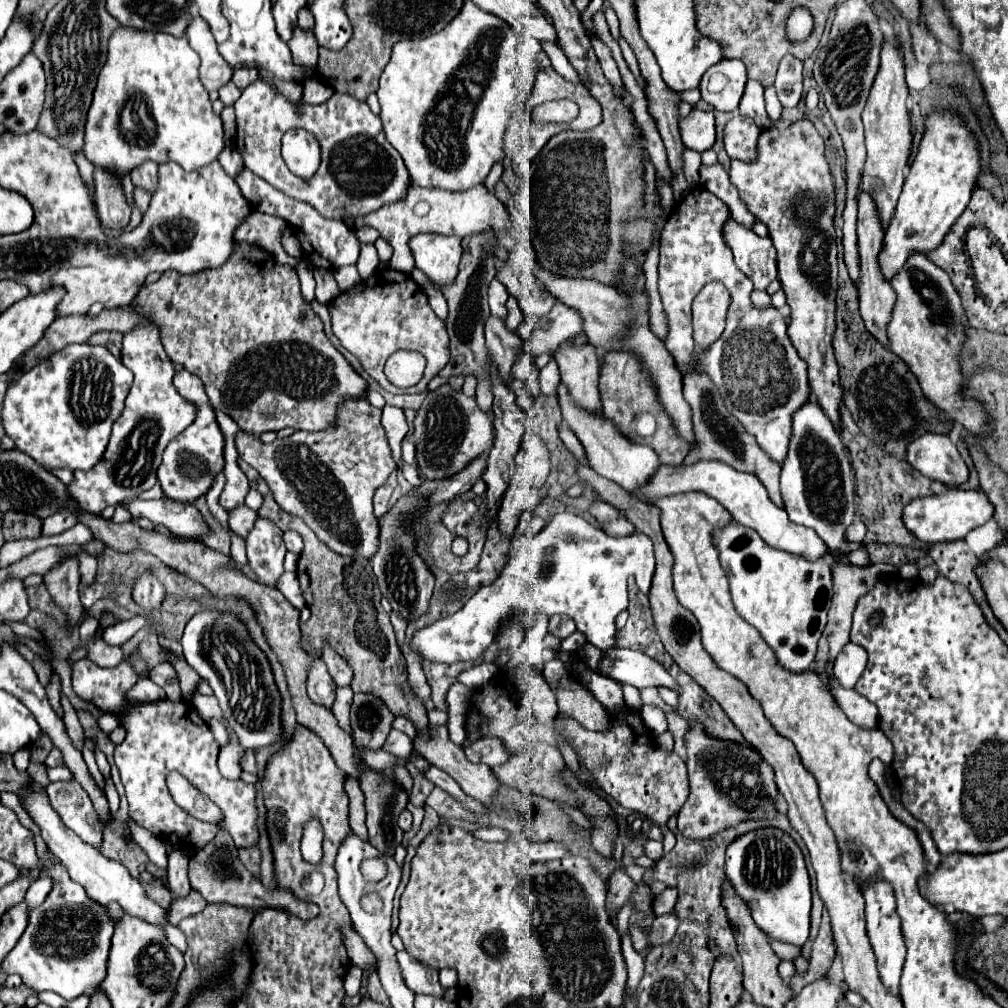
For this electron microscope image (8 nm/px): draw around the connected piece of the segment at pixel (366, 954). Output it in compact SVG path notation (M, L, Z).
M343 928L343 934L345 934L345 948L349 952L351 962L357 964L357 966L361 966L363 971L373 967L376 972L378 969L377 959L373 958L373 954L365 946L363 938L353 928Z

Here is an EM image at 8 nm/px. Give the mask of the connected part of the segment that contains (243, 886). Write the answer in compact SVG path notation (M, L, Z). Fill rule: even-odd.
M219 832L207 846L199 848L191 858L189 858L189 882L195 892L199 892L207 904L237 904L237 906L253 906L253 908L265 908L265 906L275 906L275 908L285 908L287 912L301 916L301 918L313 918L319 914L319 908L311 902L301 902L297 900L289 890L269 890L265 888L259 880L251 880L251 872L241 864L239 860L239 850L235 848L231 836L227 832Z

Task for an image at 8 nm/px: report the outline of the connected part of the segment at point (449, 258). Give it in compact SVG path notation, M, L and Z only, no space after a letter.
M417 234L411 238L415 266L437 286L453 284L459 272L461 238L439 234Z

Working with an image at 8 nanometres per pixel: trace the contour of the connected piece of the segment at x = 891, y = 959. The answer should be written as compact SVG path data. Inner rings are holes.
M877 882L869 888L865 888L863 896L865 896L865 904L867 904L865 906L867 934L873 944L875 956L877 956L877 970L879 970L881 982L889 988L889 992L899 996L899 978L901 978L901 968L903 968L903 960L905 960L905 944L903 944L903 934L901 934L901 920L895 912L893 890L885 882Z

